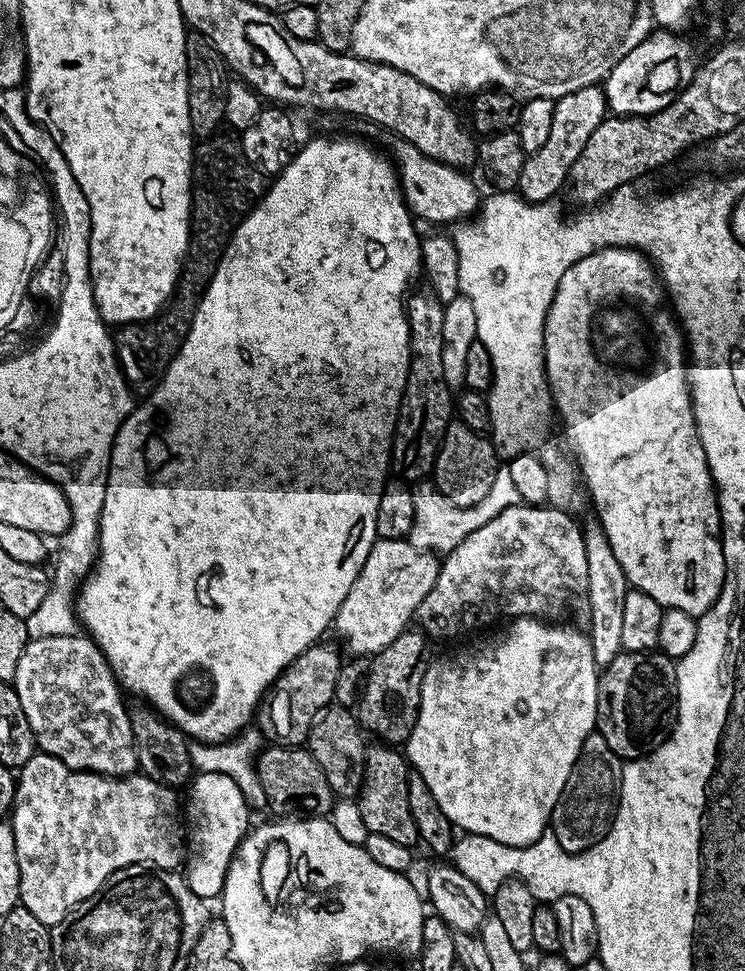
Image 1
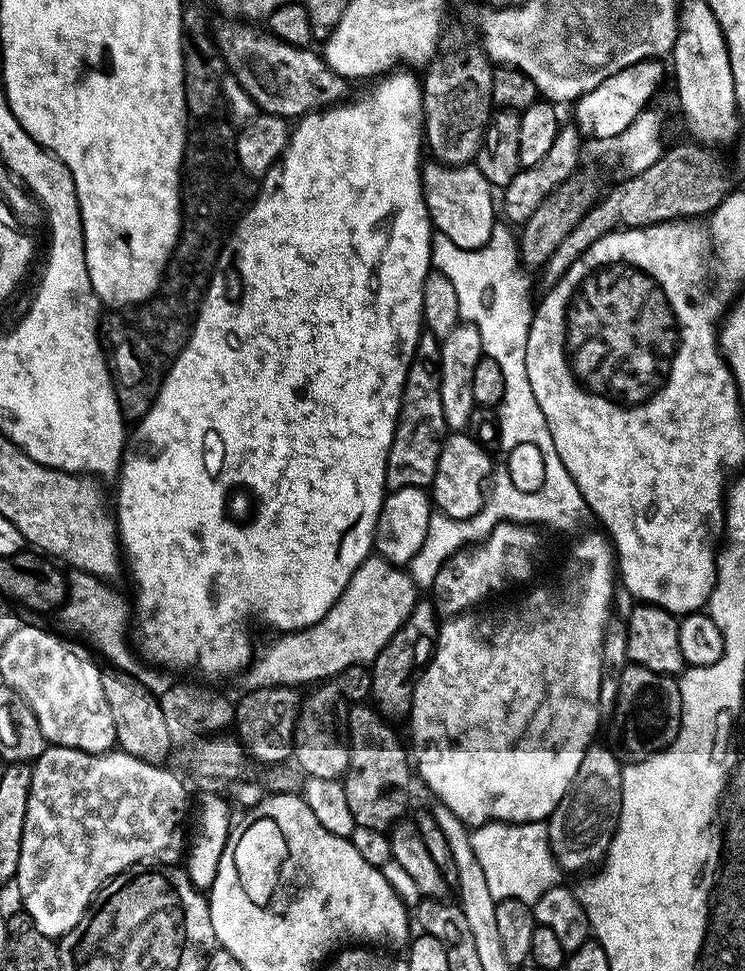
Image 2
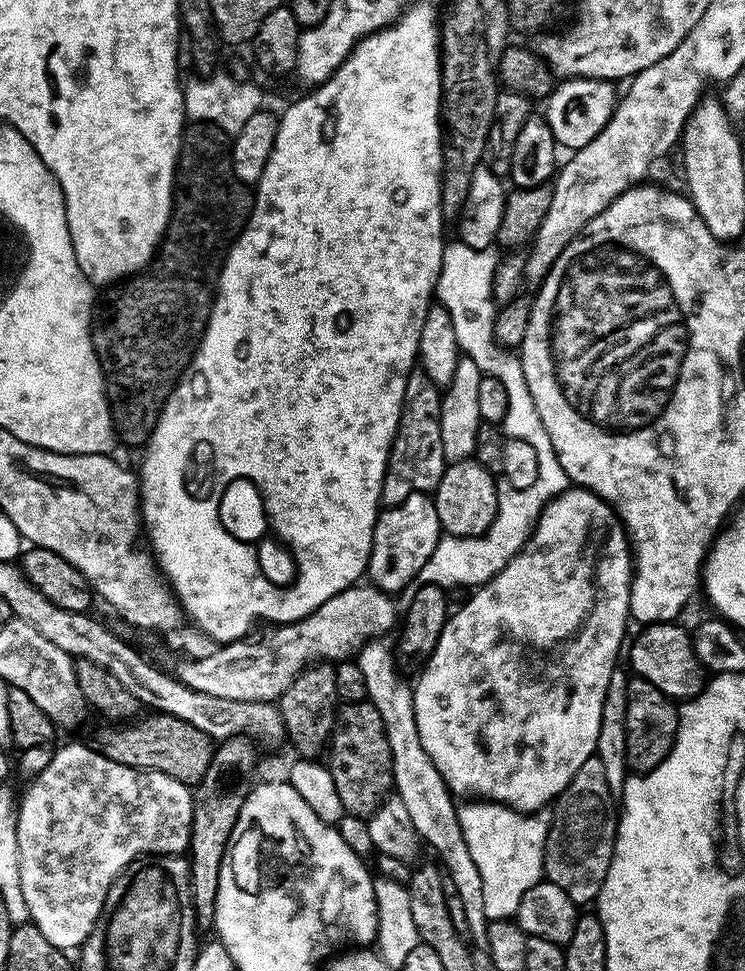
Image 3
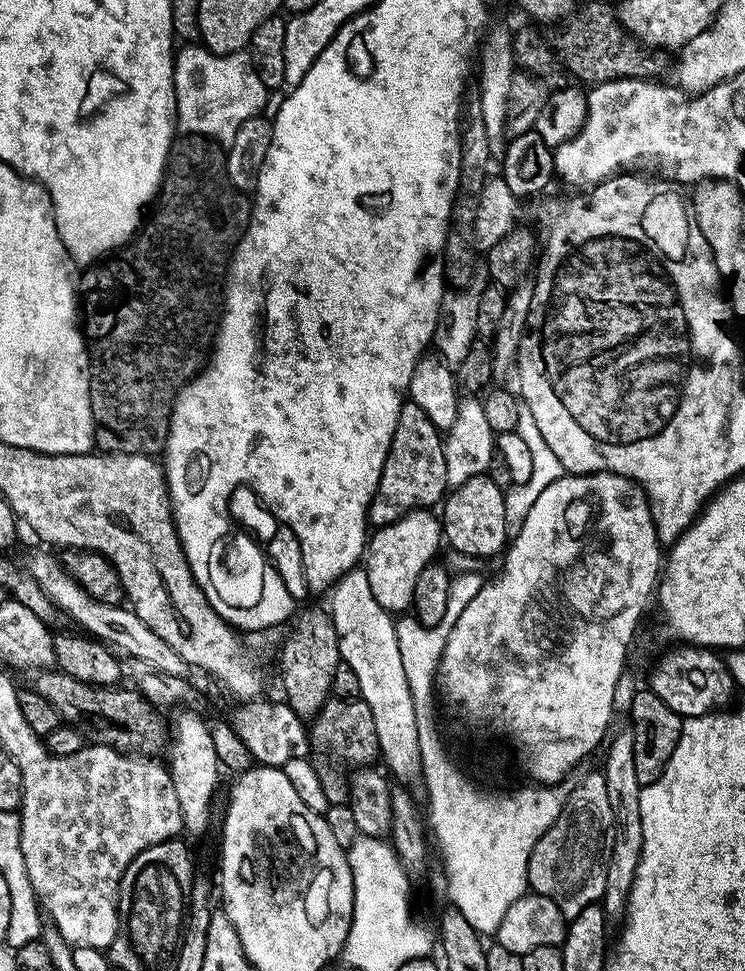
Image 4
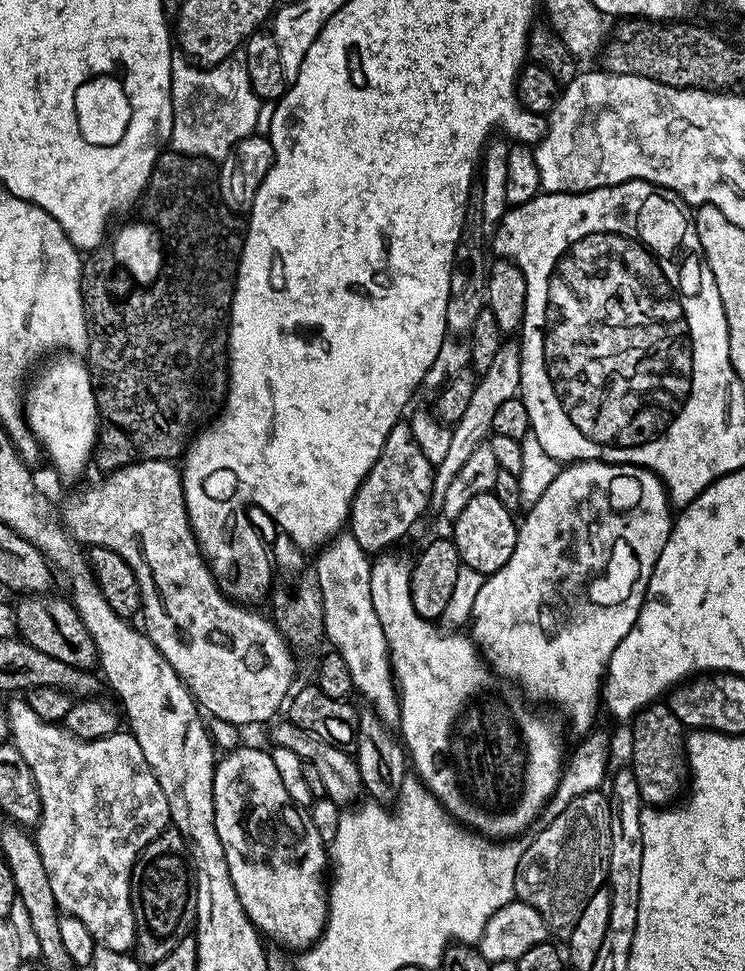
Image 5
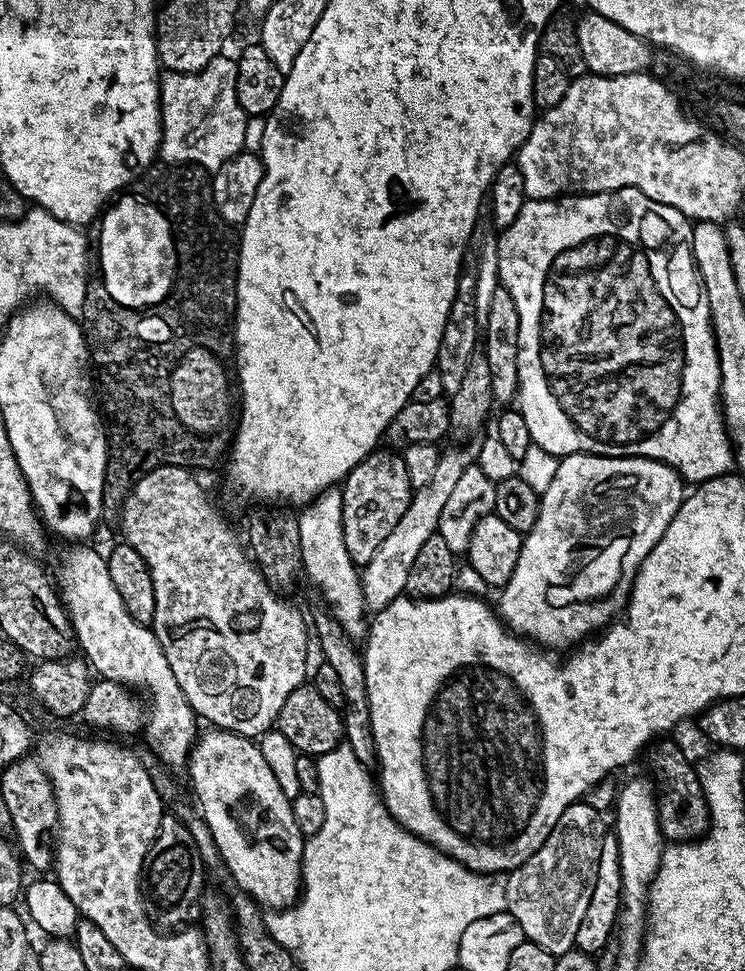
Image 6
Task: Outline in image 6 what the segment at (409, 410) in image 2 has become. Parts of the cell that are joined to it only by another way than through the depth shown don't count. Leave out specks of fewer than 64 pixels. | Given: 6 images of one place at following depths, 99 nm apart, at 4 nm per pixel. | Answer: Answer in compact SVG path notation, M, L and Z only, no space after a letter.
M371 452L350 474L342 481L342 538L346 538L346 550L350 550L350 558L357 566L363 566L374 558L378 546L386 539L390 530L402 522L402 514L406 514L406 506L410 506L414 489L410 482L410 474L406 472L406 462L403 455L397 452Z

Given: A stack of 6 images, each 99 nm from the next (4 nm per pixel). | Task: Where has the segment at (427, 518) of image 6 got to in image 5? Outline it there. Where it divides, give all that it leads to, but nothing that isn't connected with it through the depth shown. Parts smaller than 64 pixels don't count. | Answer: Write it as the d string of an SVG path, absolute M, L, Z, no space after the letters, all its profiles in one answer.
M512 338L505 339L500 345L498 354L494 354L494 363L490 365L490 370L479 375L474 394L471 395L461 420L451 425L450 450L446 454L446 458L442 458L442 462L435 465L434 468L433 497L442 498L446 494L450 482L454 482L454 474L458 474L458 470L462 470L462 466L466 464L466 458L470 458L470 454L474 454L476 447L489 439L494 414L498 410L498 406L502 406L502 402L510 402L510 398L519 396L521 378L522 366L520 365L519 343Z

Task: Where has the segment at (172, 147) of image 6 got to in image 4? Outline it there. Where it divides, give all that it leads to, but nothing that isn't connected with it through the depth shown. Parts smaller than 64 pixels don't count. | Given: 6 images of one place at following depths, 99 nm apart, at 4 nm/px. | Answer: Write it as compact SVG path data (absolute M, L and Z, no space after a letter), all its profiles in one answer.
M194 42L182 47L173 59L177 129L183 135L209 136L227 148L233 144L239 126L265 111L268 89L245 51L220 56Z

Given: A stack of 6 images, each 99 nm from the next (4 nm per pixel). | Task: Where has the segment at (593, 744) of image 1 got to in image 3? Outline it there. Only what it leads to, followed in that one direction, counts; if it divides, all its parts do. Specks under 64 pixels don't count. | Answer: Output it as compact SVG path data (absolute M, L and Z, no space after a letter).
M593 754L590 758L586 758L586 762L582 762L578 774L574 774L570 786L566 786L566 790L551 809L548 837L544 843L544 876L547 883L562 886L562 890L570 894L570 898L577 906L591 905L602 890L606 874L610 870L612 851L616 848L617 823L617 797L613 796L610 785L606 783L606 773L600 757Z

